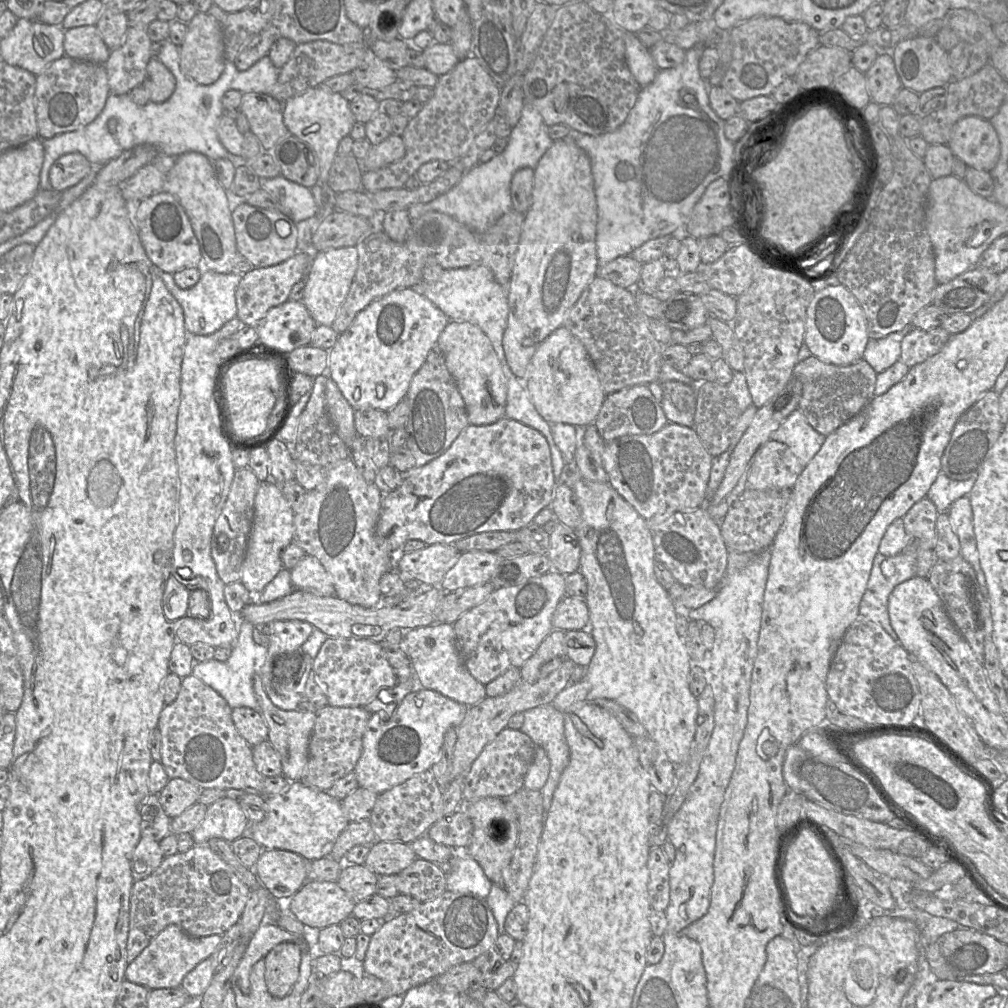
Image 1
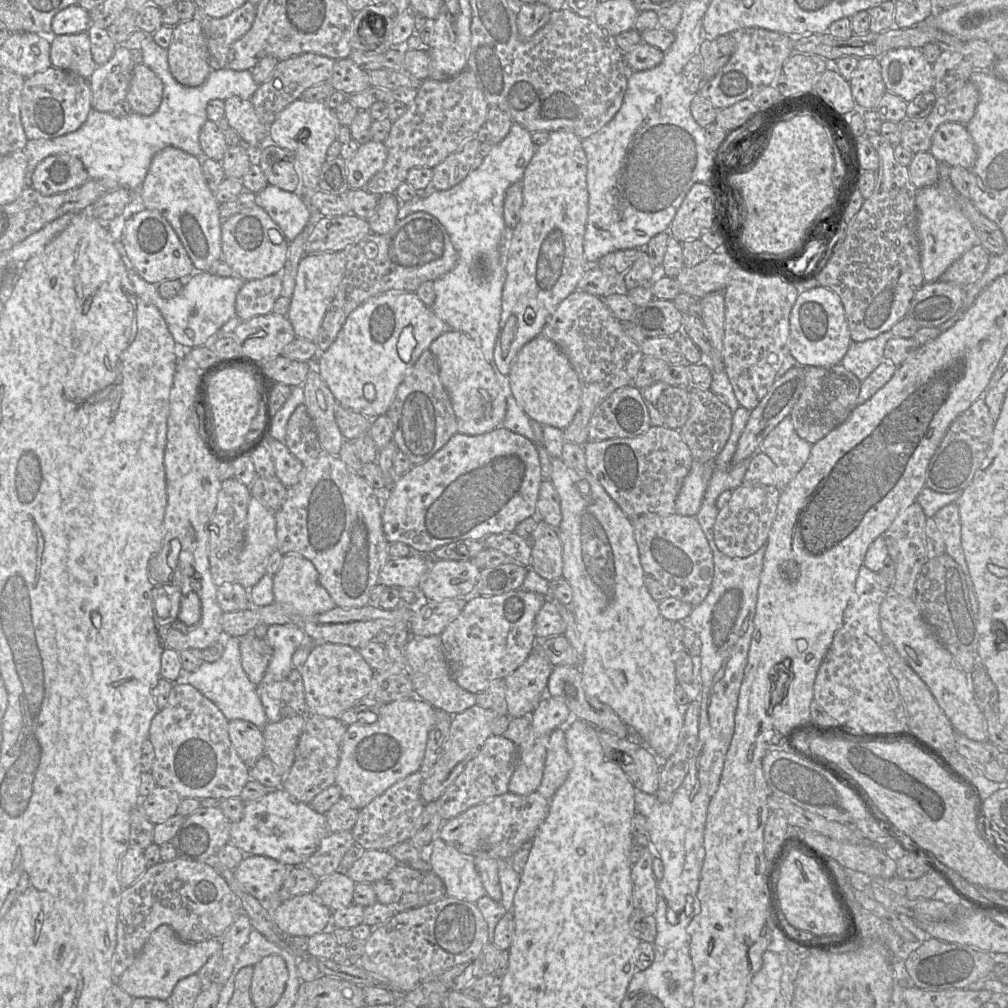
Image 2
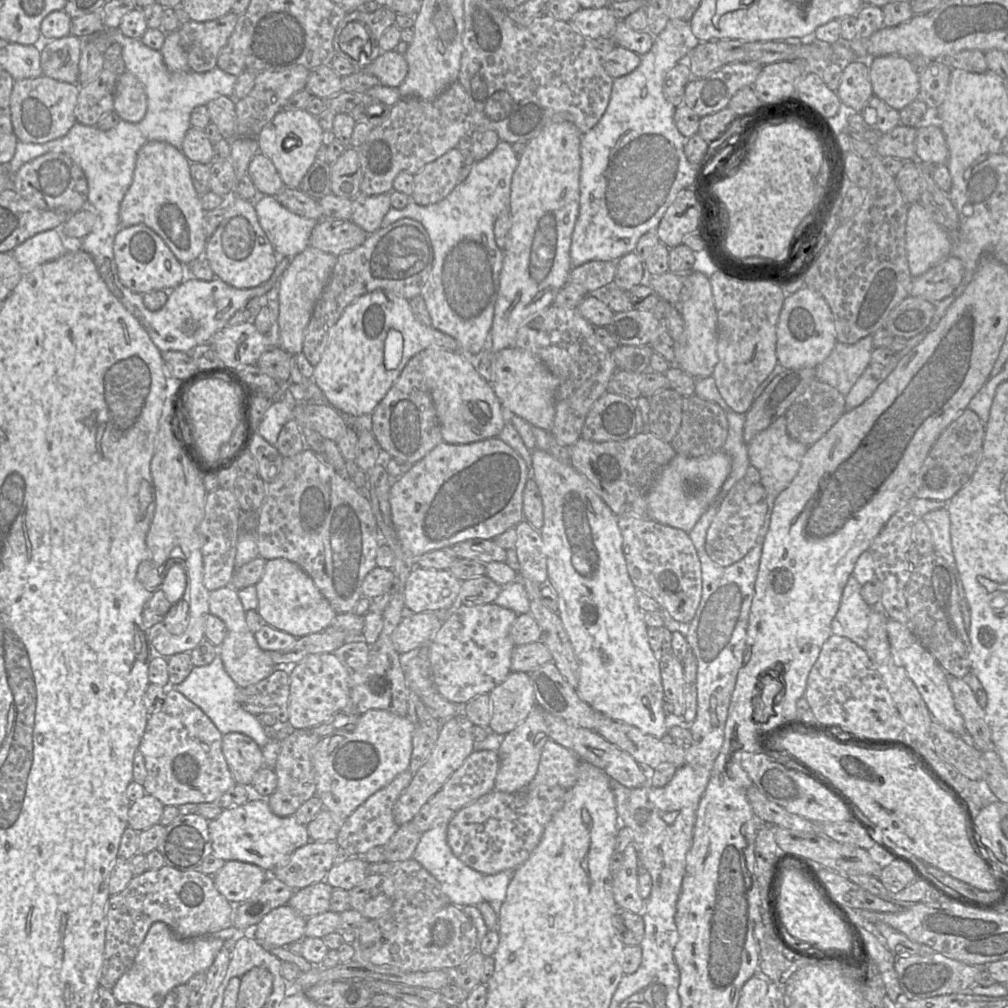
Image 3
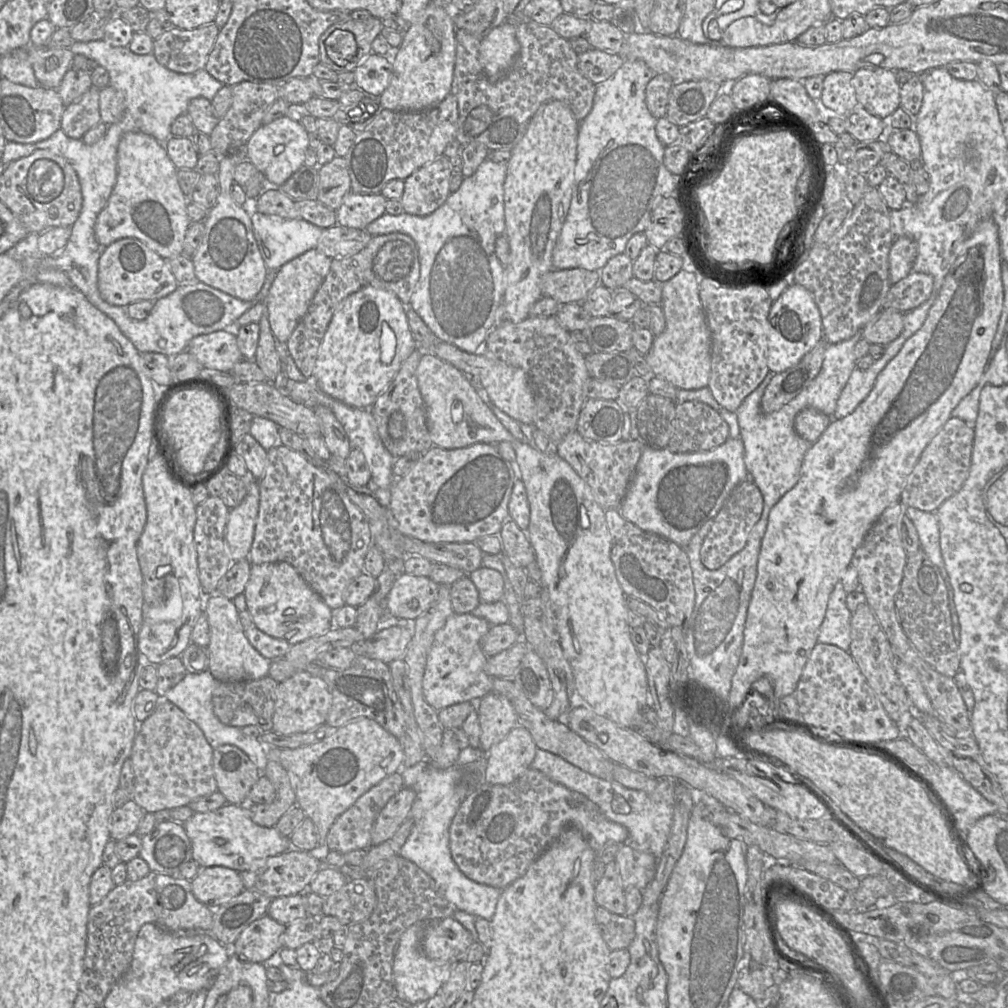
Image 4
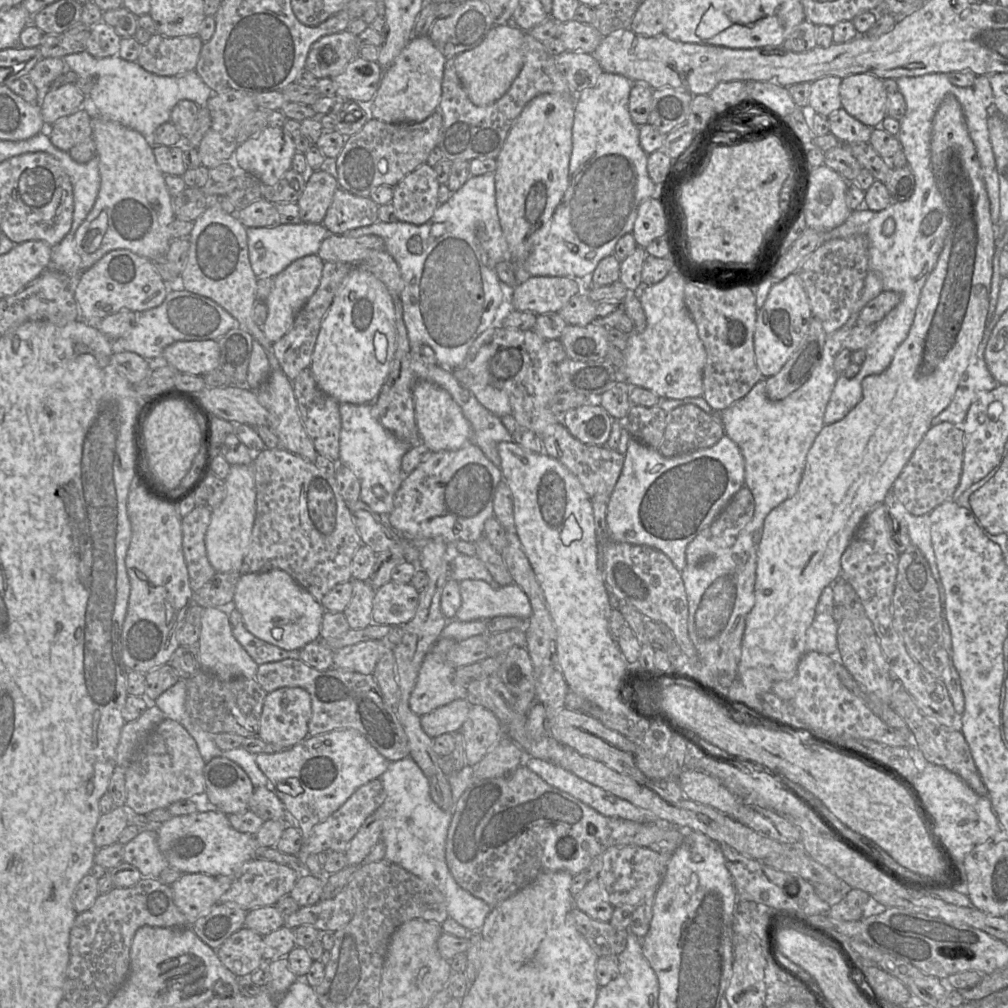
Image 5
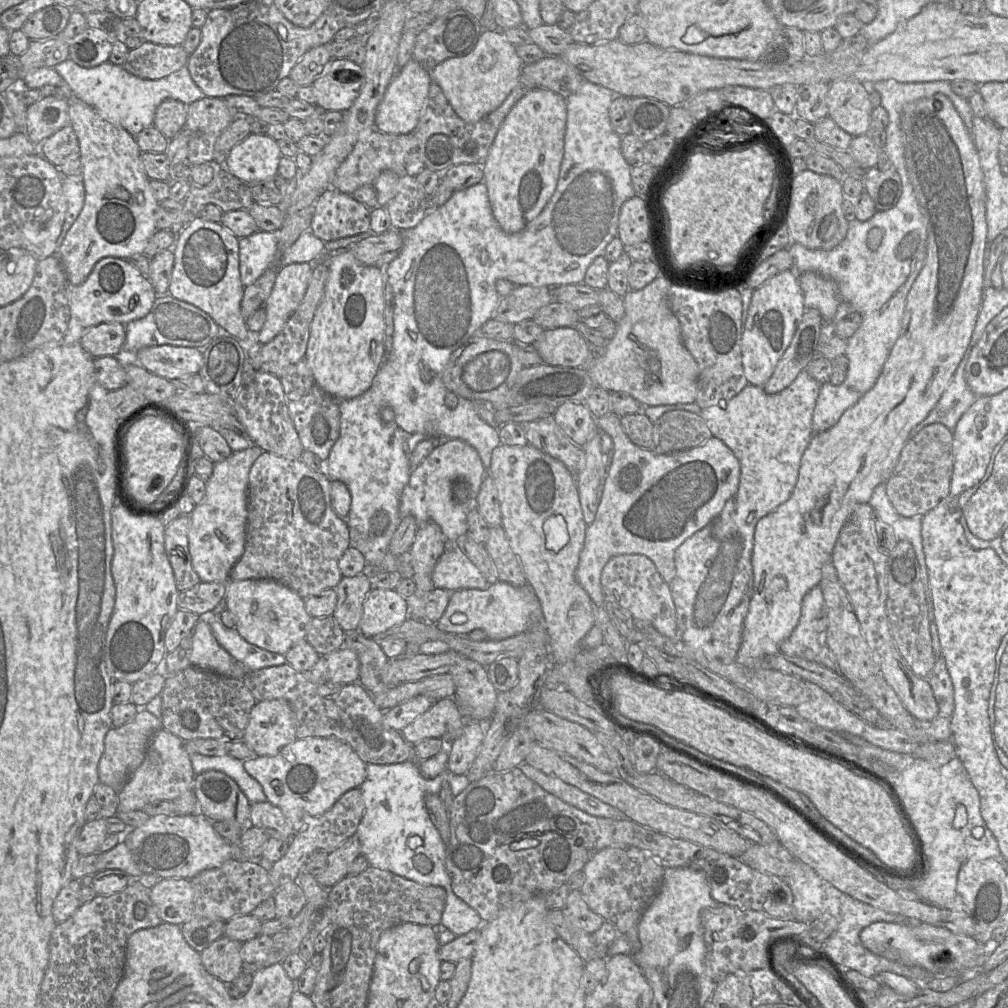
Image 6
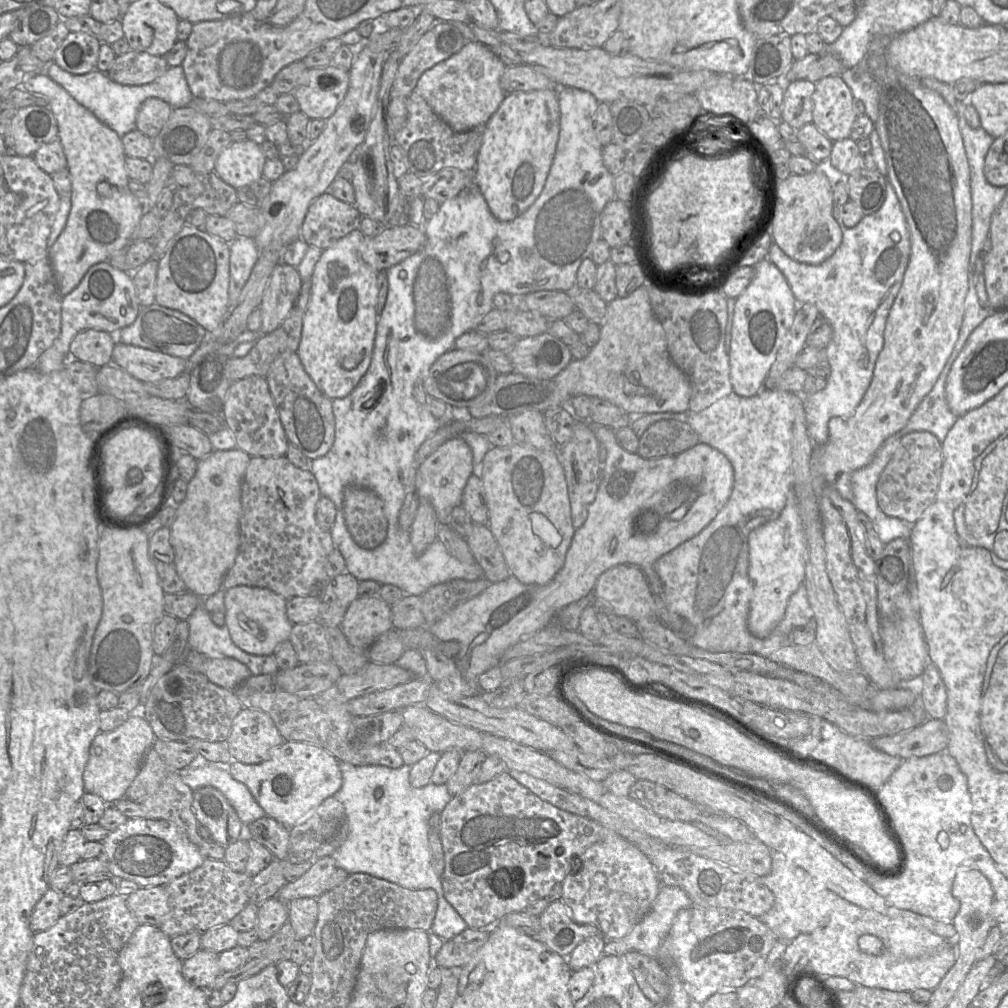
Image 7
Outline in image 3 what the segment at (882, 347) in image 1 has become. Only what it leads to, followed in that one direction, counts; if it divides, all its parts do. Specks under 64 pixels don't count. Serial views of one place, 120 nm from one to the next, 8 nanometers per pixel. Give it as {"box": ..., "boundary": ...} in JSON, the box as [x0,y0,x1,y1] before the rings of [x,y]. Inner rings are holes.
{"box":[815,335,873,396],"boundary":[[[872,335],[854,344],[837,342],[830,355],[815,368],[815,378],[846,396],[871,364],[873,350]]]}

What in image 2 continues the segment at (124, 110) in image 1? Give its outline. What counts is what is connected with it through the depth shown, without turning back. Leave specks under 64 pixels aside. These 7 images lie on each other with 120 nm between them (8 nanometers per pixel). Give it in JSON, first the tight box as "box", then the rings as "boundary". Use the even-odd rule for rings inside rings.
{"box":[23,36,259,192],"boundary":[[[147,36],[142,42],[141,63],[148,66],[163,82],[162,102],[157,111],[149,116],[131,113],[115,118],[110,113],[92,109],[86,121],[74,132],[52,139],[28,139],[23,149],[28,161],[26,186],[31,186],[35,168],[46,157],[69,154],[83,163],[89,179],[104,185],[108,192],[118,188],[137,191],[145,179],[153,156],[165,147],[181,149],[200,160],[207,158],[201,149],[199,134],[207,121],[206,107],[211,100],[232,97],[250,99],[259,87],[250,70],[235,71],[228,67],[212,70],[200,86],[184,86],[170,72],[167,49],[156,44],[152,36]]]}

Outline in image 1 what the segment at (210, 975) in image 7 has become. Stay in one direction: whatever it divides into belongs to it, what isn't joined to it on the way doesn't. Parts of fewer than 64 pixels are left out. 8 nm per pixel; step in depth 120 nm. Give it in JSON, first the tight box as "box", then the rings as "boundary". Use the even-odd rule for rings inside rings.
{"box":[289,881,356,929],"boundary":[[[307,881],[291,897],[289,911],[301,923],[323,929],[352,915],[356,903],[336,881]]]}

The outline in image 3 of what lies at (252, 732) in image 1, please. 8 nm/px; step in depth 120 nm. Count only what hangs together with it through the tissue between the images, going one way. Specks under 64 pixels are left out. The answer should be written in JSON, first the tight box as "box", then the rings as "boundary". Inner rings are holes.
{"box":[222,732,264,785],"boundary":[[[239,732],[223,735],[222,752],[236,784],[251,785],[254,775],[264,765],[262,748]]]}

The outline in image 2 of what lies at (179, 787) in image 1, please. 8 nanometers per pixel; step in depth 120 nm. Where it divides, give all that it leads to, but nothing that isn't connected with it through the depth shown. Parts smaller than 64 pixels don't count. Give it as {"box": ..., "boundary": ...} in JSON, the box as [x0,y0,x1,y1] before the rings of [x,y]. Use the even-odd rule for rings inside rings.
{"box":[141,787,182,825],"boundary":[[[156,787],[147,797],[141,799],[141,807],[147,819],[154,825],[160,824],[176,814],[182,798],[173,790]]]}

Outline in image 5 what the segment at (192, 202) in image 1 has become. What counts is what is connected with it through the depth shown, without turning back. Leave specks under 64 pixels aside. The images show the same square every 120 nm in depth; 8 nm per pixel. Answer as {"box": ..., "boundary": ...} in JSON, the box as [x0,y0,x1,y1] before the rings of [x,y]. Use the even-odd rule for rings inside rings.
{"box":[74,116,176,270],"boundary":[[[100,116],[92,117],[91,126],[101,182],[94,206],[74,236],[74,248],[80,256],[82,270],[88,270],[104,255],[118,249],[127,249],[145,258],[165,255],[172,241],[171,225],[176,219],[172,209],[172,197],[164,181],[165,175],[160,171],[153,154],[154,146],[135,130]]]}

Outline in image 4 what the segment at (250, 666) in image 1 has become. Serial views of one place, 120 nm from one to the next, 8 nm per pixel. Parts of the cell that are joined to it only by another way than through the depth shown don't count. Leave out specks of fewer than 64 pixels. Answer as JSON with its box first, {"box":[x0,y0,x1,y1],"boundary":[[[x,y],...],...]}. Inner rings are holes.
{"box":[163,670,268,773],"boundary":[[[208,670],[199,673],[187,673],[178,684],[167,690],[163,697],[179,707],[190,720],[198,725],[213,749],[224,744],[235,745],[250,758],[261,773],[264,773],[268,762],[266,747],[257,738],[243,734],[241,728],[225,725],[215,716],[212,694],[219,683],[220,681],[214,678]]]}

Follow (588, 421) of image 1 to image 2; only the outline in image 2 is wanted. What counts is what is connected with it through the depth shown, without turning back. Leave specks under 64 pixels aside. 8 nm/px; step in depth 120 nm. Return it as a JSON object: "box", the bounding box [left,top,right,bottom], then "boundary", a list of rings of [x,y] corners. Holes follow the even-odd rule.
{"box":[507,335,582,430],"boundary":[[[539,335],[521,348],[507,377],[518,405],[541,425],[564,430],[580,408],[582,389],[578,375],[558,346],[545,336]]]}

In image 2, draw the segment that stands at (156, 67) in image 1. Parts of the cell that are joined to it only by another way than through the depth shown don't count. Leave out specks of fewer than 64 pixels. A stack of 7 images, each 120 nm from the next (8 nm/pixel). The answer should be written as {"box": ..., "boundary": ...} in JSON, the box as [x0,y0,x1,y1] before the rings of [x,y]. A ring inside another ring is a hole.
{"box":[125,64,163,116],"boundary":[[[137,64],[125,98],[132,113],[144,116],[155,113],[162,102],[163,88],[161,79],[148,66]]]}

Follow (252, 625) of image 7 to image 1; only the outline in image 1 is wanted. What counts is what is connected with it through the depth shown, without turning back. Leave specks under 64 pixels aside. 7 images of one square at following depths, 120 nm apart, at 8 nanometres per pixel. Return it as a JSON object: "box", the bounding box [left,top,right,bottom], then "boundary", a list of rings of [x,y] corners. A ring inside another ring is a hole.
{"box":[290,555,335,597],"boundary":[[[305,555],[290,569],[294,589],[304,590],[321,597],[335,596],[333,580],[320,561]]]}

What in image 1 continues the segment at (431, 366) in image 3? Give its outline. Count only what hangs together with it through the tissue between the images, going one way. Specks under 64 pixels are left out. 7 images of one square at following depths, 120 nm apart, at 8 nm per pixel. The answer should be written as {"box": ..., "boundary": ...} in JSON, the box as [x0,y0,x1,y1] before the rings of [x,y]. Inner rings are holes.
{"box":[437,321,507,425],"boundary":[[[449,321],[437,340],[446,367],[464,400],[470,425],[487,425],[505,416],[507,387],[502,367],[489,338],[469,322]]]}

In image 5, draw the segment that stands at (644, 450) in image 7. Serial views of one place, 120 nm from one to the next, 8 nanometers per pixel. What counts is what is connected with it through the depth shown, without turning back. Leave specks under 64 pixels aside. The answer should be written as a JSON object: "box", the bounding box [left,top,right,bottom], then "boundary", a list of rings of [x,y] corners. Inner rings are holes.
{"box":[657,404,725,457],"boundary":[[[693,404],[667,413],[664,438],[657,448],[664,457],[674,457],[715,445],[725,435],[721,421]]]}

